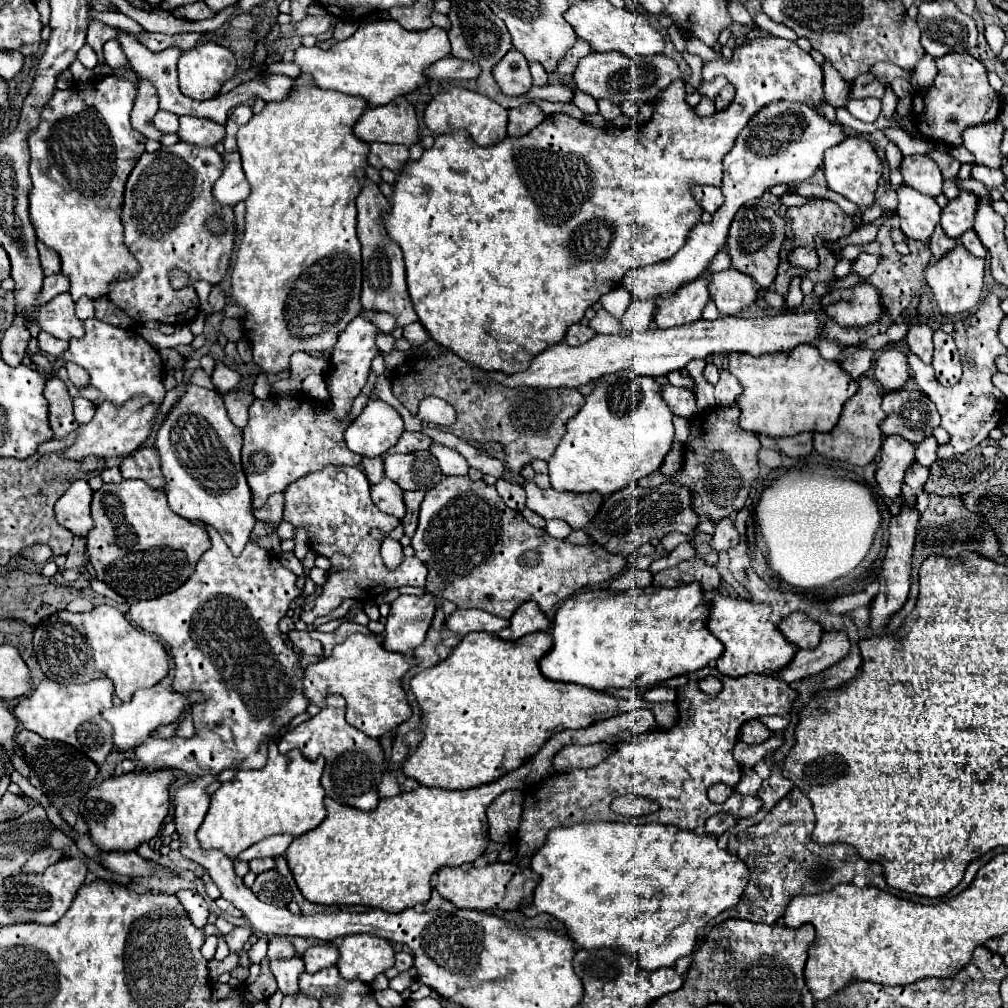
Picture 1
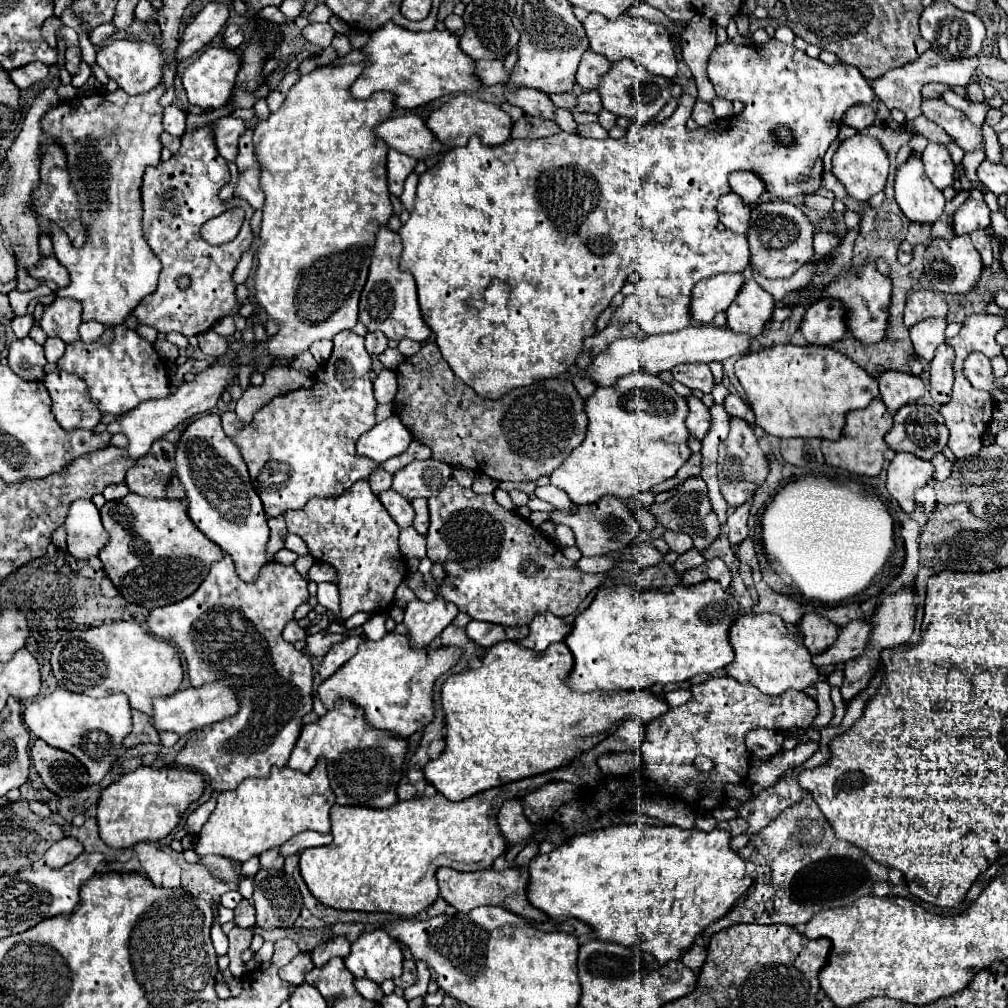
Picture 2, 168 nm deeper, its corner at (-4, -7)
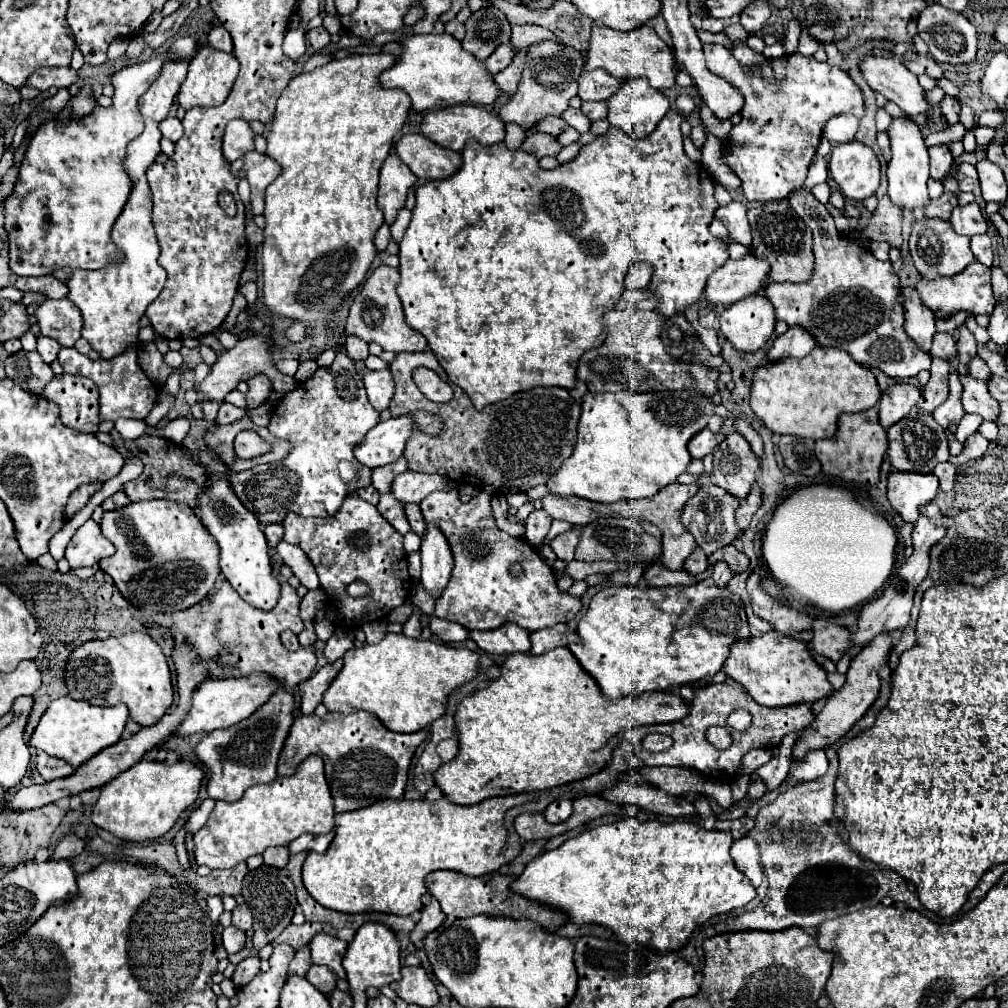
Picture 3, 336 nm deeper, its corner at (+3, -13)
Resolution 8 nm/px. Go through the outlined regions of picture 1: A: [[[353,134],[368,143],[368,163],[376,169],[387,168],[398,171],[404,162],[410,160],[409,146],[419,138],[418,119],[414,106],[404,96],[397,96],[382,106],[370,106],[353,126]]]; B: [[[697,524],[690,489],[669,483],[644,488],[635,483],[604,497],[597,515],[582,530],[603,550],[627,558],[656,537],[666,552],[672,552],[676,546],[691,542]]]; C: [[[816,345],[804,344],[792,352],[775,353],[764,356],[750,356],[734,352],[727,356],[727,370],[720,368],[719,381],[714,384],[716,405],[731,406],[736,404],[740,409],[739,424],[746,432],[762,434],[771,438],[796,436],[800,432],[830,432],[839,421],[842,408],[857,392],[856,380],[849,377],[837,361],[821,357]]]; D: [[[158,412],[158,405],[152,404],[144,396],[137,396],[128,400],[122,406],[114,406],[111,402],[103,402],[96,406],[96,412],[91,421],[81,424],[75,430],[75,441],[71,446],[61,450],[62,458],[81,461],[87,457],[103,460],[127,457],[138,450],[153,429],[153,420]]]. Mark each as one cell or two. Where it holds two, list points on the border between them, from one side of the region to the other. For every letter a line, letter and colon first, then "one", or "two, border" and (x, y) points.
A: two, border (368, 143), (371, 141), (402, 142), (407, 147)
B: two, border (692, 534), (690, 532), (671, 531), (659, 537)
C: two, border (726, 370), (737, 380), (741, 387), (741, 391), (735, 399), (736, 403)
D: one

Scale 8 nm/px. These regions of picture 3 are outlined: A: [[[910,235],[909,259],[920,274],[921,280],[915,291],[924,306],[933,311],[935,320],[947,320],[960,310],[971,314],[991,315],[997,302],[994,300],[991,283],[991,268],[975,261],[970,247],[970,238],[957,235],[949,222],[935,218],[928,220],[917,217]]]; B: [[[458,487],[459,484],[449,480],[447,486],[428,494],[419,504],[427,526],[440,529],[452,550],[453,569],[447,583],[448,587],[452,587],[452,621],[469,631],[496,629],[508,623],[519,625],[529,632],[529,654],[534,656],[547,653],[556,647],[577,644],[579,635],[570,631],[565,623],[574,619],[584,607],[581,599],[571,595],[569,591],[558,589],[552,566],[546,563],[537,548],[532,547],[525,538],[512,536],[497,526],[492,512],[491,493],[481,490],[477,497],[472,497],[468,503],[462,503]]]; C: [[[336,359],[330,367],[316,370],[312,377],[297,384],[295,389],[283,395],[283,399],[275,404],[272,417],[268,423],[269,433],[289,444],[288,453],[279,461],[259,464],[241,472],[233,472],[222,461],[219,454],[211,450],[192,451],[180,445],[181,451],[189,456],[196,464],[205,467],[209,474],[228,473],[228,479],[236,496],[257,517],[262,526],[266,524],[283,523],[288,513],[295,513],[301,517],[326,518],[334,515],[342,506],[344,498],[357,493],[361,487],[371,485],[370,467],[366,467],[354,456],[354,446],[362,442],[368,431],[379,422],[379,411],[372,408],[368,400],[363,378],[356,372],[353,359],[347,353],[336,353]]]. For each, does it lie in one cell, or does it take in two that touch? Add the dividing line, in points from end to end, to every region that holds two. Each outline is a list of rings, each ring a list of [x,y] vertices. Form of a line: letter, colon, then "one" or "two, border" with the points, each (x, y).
A: two, border (974, 261), (953, 276), (944, 276), (931, 280), (921, 278)
B: two, border (564, 624), (560, 622), (529, 633)
C: one

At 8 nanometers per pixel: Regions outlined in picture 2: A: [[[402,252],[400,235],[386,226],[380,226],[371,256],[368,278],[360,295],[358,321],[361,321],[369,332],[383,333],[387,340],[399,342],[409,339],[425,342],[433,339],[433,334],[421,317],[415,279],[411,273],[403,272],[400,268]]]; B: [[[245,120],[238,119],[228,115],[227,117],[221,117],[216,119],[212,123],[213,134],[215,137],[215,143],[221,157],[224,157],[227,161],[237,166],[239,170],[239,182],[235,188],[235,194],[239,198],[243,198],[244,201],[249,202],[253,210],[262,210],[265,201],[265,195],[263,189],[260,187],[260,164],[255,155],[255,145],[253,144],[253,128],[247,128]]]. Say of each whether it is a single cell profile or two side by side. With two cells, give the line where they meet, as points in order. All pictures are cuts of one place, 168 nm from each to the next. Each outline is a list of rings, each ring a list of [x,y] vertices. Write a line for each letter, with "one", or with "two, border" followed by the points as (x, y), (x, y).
A: one
B: two, border (247, 128), (239, 137), (235, 161)

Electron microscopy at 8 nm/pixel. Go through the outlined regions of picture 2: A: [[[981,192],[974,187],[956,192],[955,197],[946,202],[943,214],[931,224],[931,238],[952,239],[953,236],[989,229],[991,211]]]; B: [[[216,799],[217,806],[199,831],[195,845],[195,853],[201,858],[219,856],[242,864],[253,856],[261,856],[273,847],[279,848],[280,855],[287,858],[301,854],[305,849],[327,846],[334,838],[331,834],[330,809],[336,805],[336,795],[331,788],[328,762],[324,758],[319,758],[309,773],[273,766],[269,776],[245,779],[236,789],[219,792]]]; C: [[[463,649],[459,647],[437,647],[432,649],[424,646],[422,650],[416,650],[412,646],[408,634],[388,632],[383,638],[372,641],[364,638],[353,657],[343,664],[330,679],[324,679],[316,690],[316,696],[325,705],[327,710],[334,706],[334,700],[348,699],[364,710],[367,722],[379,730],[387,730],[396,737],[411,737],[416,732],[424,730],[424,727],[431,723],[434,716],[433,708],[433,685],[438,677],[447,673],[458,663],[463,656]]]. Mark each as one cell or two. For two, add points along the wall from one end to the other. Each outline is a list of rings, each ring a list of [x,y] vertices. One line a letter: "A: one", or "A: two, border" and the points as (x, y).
A: two, border (968, 191), (968, 195), (955, 209), (951, 219), (954, 235)
B: two, border (330, 832), (302, 830), (288, 838), (278, 847)
C: one

